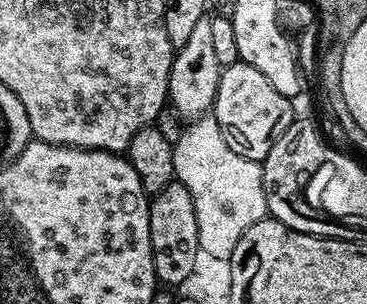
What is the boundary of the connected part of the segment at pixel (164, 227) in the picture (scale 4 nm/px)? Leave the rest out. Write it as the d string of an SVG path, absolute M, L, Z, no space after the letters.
M172 181L162 192L151 195L148 203L150 216L150 244L154 256L154 272L157 283L177 288L193 267L194 256L200 251L198 240L198 216L194 216L194 200L181 182Z

